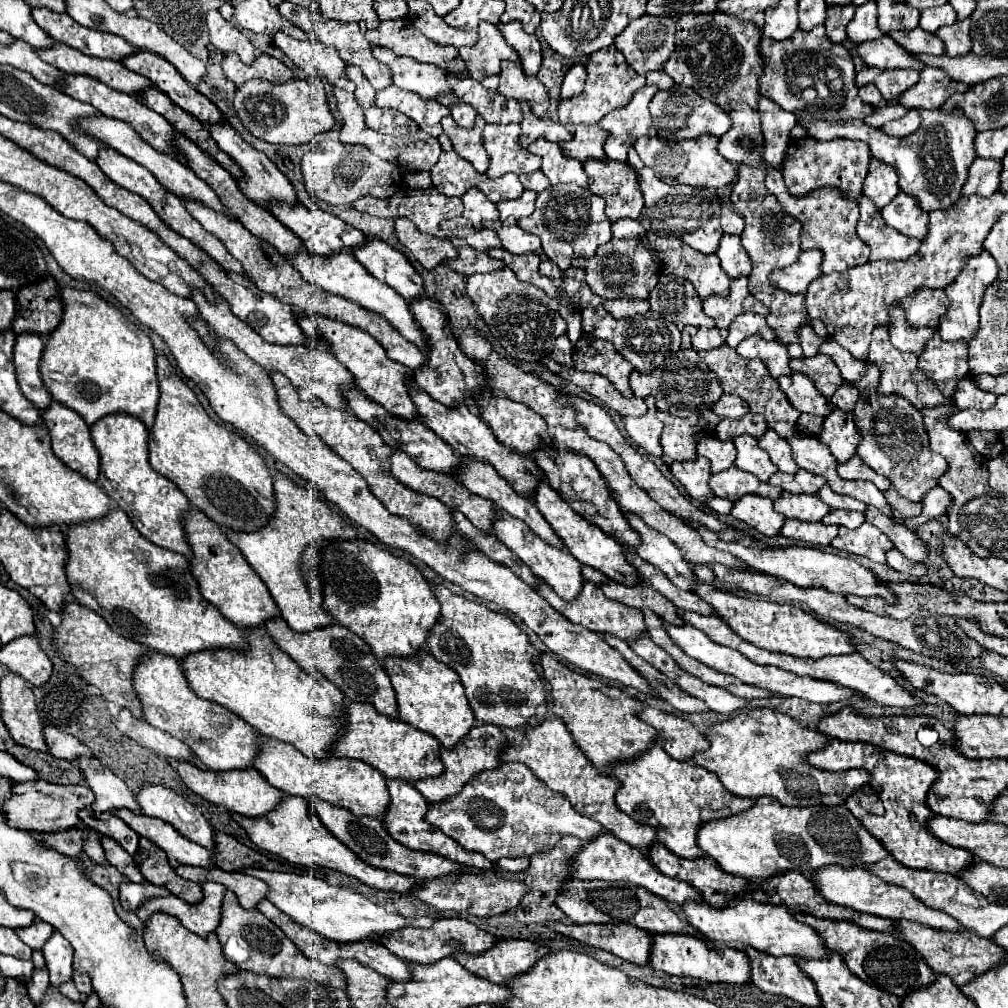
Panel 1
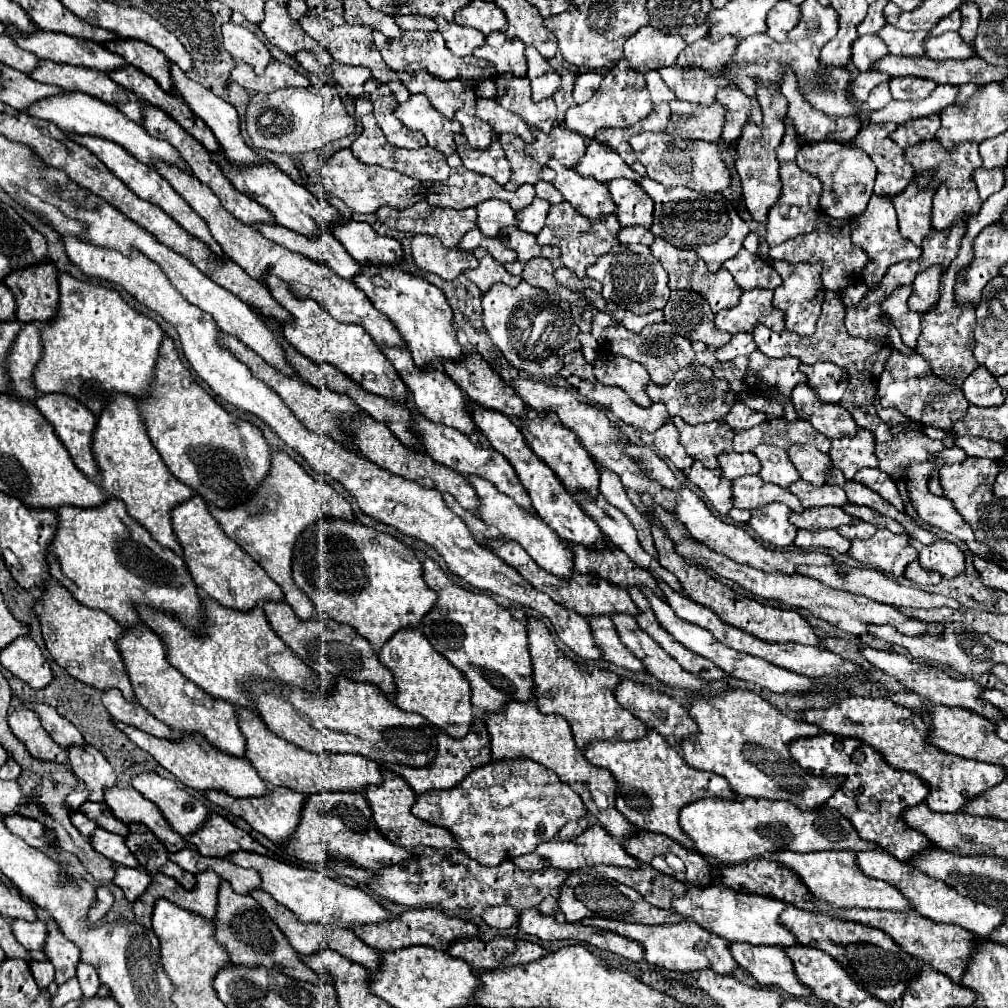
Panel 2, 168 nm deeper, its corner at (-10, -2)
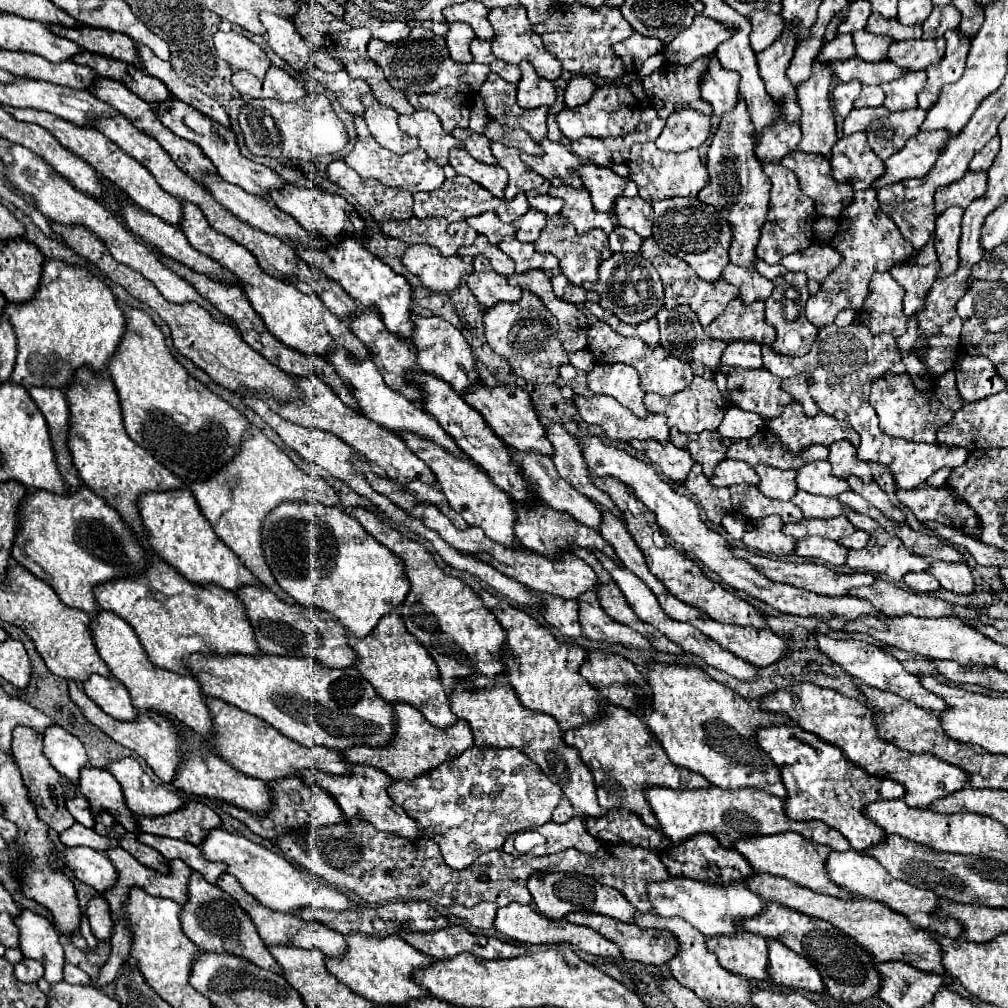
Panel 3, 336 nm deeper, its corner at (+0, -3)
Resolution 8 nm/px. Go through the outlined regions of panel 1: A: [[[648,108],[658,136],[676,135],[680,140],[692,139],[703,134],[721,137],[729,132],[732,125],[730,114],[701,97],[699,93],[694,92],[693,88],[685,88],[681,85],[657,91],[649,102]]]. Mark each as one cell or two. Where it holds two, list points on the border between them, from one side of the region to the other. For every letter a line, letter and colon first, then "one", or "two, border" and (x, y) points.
A: one

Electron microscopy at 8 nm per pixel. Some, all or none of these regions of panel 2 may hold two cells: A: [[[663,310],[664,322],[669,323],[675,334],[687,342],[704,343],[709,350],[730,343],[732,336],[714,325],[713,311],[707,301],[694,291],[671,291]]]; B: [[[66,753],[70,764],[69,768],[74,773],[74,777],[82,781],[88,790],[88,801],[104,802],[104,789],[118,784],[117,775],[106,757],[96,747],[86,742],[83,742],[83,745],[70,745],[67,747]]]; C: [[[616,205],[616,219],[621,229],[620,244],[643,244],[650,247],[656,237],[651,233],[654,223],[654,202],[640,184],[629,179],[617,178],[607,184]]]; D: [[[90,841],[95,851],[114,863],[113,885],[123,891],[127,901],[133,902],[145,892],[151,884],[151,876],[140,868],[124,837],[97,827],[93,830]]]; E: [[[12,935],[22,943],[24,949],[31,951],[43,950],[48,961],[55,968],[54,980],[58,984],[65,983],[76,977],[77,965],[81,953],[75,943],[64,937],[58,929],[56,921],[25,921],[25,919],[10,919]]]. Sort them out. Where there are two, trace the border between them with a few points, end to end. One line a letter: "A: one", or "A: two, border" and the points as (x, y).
A: one
B: one
C: two, border (621, 228), (623, 226), (639, 225), (649, 229)
D: two, border (114, 863), (117, 862), (139, 868)
E: two, border (46, 923), (46, 938), (42, 948)

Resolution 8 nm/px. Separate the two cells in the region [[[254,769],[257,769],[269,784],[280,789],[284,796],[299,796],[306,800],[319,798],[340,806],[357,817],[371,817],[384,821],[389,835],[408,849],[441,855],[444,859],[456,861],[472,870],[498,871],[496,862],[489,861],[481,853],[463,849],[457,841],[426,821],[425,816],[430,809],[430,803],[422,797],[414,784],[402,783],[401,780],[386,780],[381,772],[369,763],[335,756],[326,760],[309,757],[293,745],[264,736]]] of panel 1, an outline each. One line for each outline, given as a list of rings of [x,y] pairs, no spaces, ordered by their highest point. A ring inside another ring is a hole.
[[[264,736],[254,769],[257,769],[269,784],[280,789],[284,796],[299,796],[306,800],[319,798],[340,806],[357,817],[383,820],[388,812],[390,794],[386,778],[372,765],[363,761],[335,756],[326,760],[309,757],[293,745]]]
[[[386,780],[386,782],[387,790],[390,794],[390,804],[388,812],[386,812],[385,818],[382,821],[384,821],[389,835],[395,841],[401,843],[401,845],[405,845],[408,849],[414,849],[414,851],[426,851],[435,855],[441,855],[444,859],[456,861],[468,869],[498,871],[496,862],[489,861],[481,853],[463,849],[461,845],[458,845],[457,841],[448,837],[445,833],[441,832],[441,829],[433,827],[431,823],[426,821],[425,816],[427,816],[427,812],[430,809],[430,803],[427,802],[425,797],[422,797],[418,789],[414,787],[414,784],[402,783],[401,780]]]

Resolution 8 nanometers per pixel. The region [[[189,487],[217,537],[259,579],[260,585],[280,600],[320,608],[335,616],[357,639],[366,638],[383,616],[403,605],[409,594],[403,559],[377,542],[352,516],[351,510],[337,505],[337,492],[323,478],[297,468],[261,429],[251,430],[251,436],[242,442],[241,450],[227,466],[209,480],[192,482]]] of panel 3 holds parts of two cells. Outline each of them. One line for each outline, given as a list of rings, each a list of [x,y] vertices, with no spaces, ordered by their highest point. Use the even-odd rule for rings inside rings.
[[[256,428],[251,430],[251,436],[242,442],[241,450],[227,466],[209,480],[192,482],[189,487],[203,516],[210,522],[223,544],[259,579],[260,585],[271,590],[280,600],[291,602],[267,564],[262,538],[263,522],[273,509],[283,503],[317,502],[325,506],[338,506],[337,492],[323,478],[297,468],[285,452],[261,429]]]
[[[293,502],[283,503],[273,509],[271,513],[265,518],[262,525],[262,538],[264,541],[264,554],[269,565],[269,569],[273,574],[273,577],[279,583],[279,586],[287,592],[291,601],[298,604],[302,604],[303,607],[320,608],[328,614],[331,614],[341,621],[341,624],[345,626],[350,635],[355,636],[357,639],[364,639],[369,633],[376,628],[377,624],[383,616],[396,611],[396,607],[402,606],[407,594],[410,591],[409,579],[406,576],[405,564],[403,559],[398,558],[389,548],[383,546],[380,542],[377,542],[363,525],[352,516],[351,510],[344,508],[341,505],[338,506],[325,506],[317,502]]]

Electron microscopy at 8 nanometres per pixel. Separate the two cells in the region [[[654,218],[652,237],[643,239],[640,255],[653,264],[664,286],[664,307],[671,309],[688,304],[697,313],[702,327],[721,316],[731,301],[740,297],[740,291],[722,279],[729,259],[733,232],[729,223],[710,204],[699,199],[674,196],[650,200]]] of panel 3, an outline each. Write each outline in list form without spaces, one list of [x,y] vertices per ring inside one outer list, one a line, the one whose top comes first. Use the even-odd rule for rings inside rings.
[[[679,196],[650,200],[650,204],[654,211],[652,240],[658,248],[685,260],[705,282],[722,279],[722,271],[730,261],[729,247],[733,241],[733,232],[719,211],[710,204],[701,203],[699,199]]]
[[[652,237],[643,239],[640,255],[653,264],[662,280],[662,286],[664,286],[664,307],[671,309],[677,305],[688,304],[688,307],[697,313],[702,327],[711,324],[712,320],[716,320],[717,317],[721,316],[731,301],[740,297],[740,291],[734,284],[729,284],[726,280],[719,279],[715,282],[705,282],[705,280],[699,278],[685,260],[660,250],[657,243],[652,240]]]

